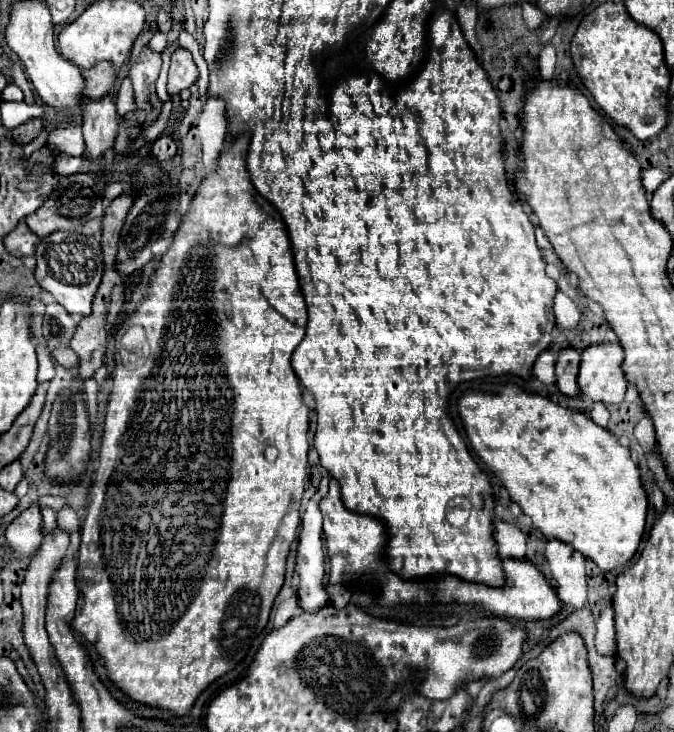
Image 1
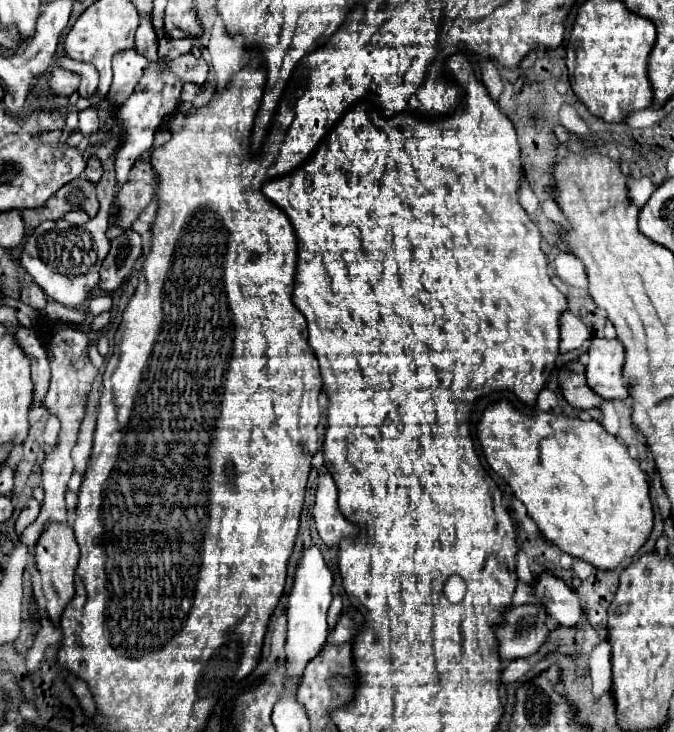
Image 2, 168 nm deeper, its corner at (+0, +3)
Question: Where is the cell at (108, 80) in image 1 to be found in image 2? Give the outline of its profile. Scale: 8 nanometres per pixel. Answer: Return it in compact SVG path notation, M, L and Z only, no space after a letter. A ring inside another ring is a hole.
M50 67L50 79L48 79L48 89L52 95L60 97L70 97L74 91L78 91L78 75L60 67Z

